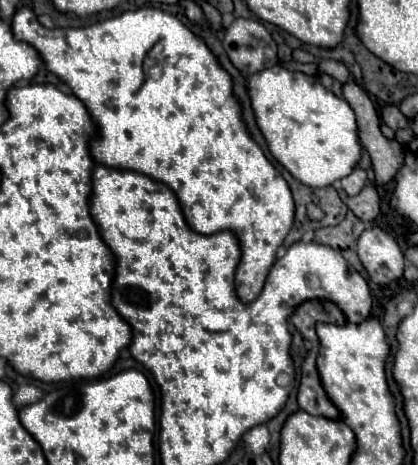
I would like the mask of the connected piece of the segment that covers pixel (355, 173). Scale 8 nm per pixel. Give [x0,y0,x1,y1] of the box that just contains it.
[339,167,367,195]

